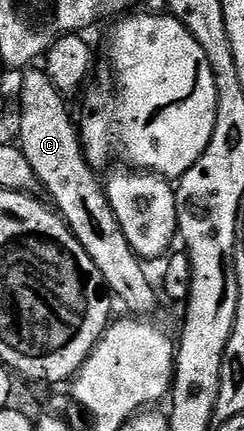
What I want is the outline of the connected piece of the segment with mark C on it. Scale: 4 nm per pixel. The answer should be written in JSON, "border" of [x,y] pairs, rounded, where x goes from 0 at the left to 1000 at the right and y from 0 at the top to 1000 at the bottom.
{"border":[[[164,155],[111,158],[94,167],[82,197],[82,271],[70,278],[74,339],[115,369],[123,385],[139,392],[152,415],[176,432],[176,441],[213,457],[209,469],[238,487],[238,497],[262,506],[295,548],[352,578],[369,606],[402,615],[402,633],[418,633],[430,668],[463,687],[492,684],[492,694],[529,712],[537,729],[557,735],[619,733],[619,722],[639,712],[639,675],[590,631],[594,613],[570,592],[549,587],[533,559],[516,559],[516,541],[500,541],[500,522],[484,522],[484,503],[467,503],[467,485],[443,466],[439,445],[426,441],[418,420],[373,378],[344,360],[340,332],[303,276],[270,248],[266,223],[238,211],[217,190],[205,188],[193,167]]]}

